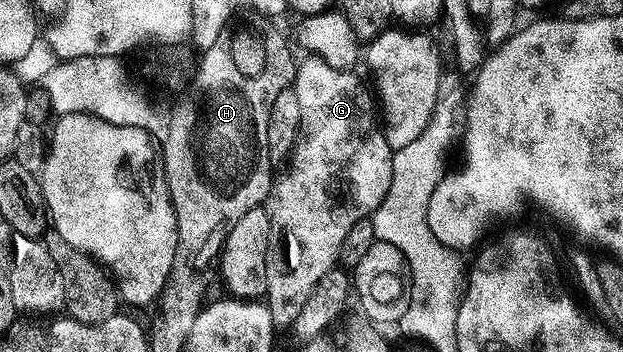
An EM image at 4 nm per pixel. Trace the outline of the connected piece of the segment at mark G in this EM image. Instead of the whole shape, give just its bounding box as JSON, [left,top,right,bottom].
[265,55,394,323]

